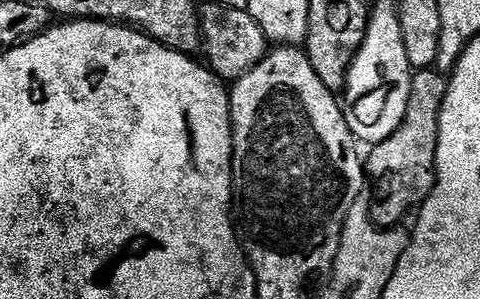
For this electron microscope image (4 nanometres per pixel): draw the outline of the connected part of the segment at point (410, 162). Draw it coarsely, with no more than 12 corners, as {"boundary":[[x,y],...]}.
{"boundary":[[410,77],[404,122],[369,149],[372,219],[393,229],[434,189],[447,77]]}

